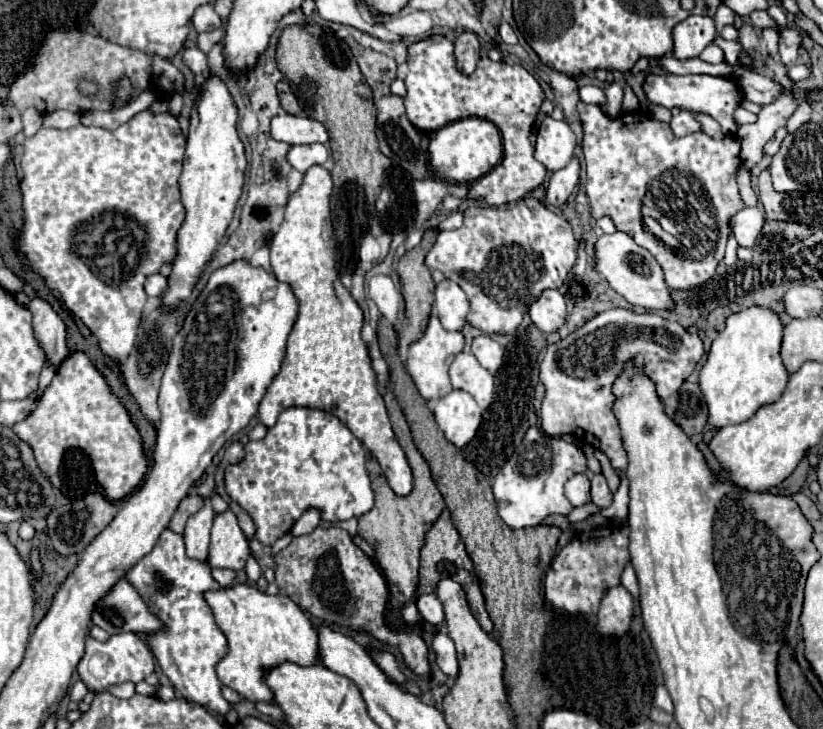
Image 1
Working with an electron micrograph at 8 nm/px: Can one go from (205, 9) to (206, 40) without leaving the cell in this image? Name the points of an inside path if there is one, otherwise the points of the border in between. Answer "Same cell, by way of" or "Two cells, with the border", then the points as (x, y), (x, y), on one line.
Two cells, with the border (199, 33), (211, 32), (215, 29), (224, 29)

